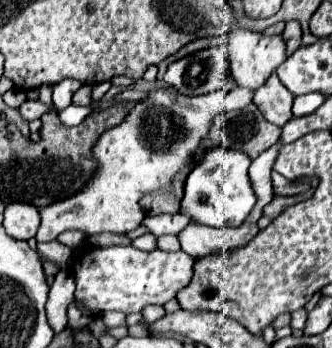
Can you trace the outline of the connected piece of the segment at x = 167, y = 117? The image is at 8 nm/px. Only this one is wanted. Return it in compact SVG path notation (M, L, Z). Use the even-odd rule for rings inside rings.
M235 87L231 91L215 91L201 97L183 97L173 89L155 89L149 97L137 103L127 119L101 135L93 147L93 155L99 163L97 173L89 181L89 187L77 195L39 209L41 225L37 241L53 241L67 229L79 229L87 235L95 233L129 233L143 223L143 211L139 205L141 195L155 189L169 189L171 177L185 165L187 155L201 143L209 123L217 113L235 111L251 103L253 91Z

